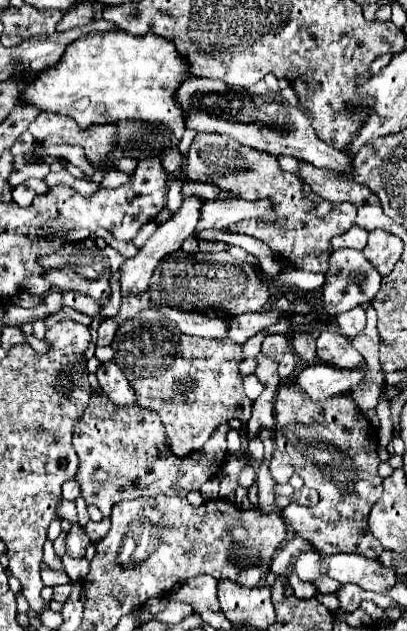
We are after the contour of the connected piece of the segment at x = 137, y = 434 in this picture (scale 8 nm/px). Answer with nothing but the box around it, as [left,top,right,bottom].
[73,393,217,517]

